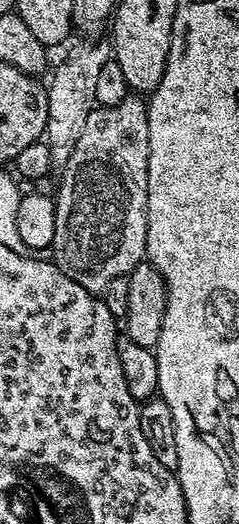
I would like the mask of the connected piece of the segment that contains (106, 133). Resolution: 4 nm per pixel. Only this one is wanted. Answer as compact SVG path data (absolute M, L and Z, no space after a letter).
M128 96L113 107L98 105L90 112L71 158L60 171L61 183L55 193L57 207L51 261L71 276L75 284L81 284L95 296L104 295L111 280L128 275L140 262L146 261L148 111L148 105L137 96Z

